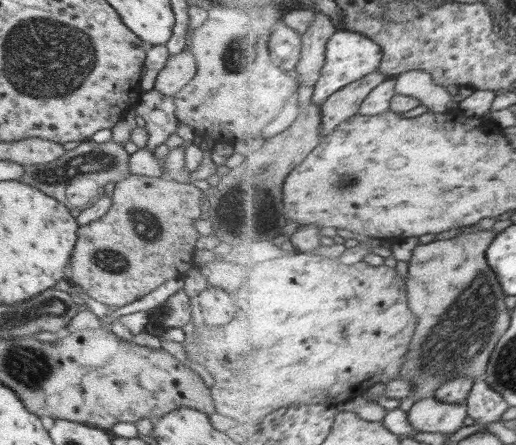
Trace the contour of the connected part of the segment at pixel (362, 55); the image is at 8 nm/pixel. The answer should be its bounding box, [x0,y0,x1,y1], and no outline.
[312,29,384,105]

